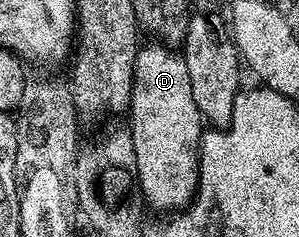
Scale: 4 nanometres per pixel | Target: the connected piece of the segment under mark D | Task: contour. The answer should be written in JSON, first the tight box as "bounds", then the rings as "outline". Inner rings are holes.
{"bounds":[127,44,203,212],"outline":[[[160,44],[142,45],[137,52],[135,60],[135,76],[133,77],[133,91],[131,92],[131,104],[127,111],[127,125],[129,131],[133,133],[133,143],[135,144],[135,164],[137,165],[137,185],[141,188],[141,197],[146,203],[149,202],[157,210],[169,210],[165,212],[180,212],[192,203],[197,196],[197,183],[199,176],[199,156],[201,155],[201,136],[203,133],[203,119],[199,108],[195,104],[195,95],[191,92],[191,76],[187,72],[187,64],[184,57],[176,49]]]}

